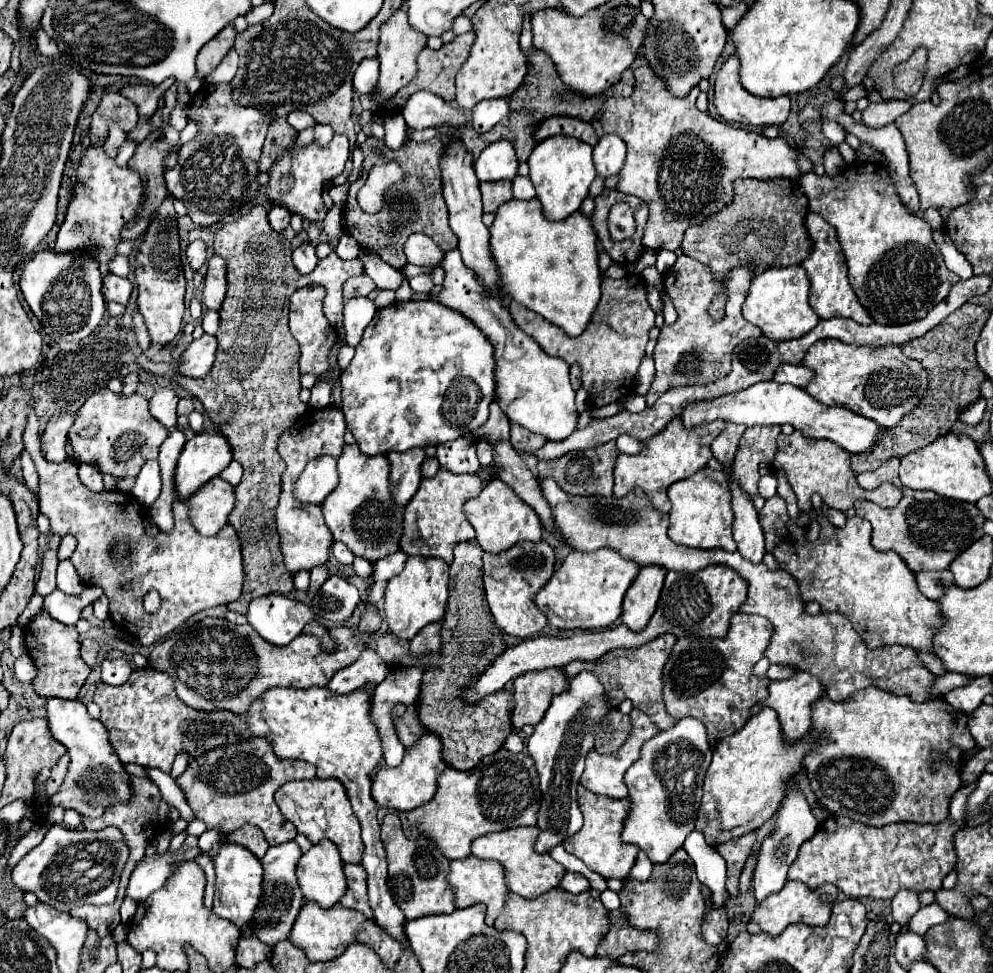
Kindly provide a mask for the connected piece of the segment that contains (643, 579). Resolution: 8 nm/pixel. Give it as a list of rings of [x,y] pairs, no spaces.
[[[642,567],[636,581],[630,585],[624,597],[622,623],[632,631],[642,631],[656,611],[656,603],[664,585],[666,569]]]

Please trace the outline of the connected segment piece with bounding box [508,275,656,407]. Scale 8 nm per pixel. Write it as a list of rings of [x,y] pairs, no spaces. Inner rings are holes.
[[[636,275],[636,279],[634,277],[624,277],[624,279],[604,277],[602,297],[600,297],[598,309],[596,309],[590,325],[586,327],[586,331],[582,335],[578,335],[578,337],[568,337],[560,327],[552,325],[550,321],[546,321],[538,313],[526,309],[518,301],[510,301],[508,309],[512,313],[514,323],[520,329],[524,329],[544,349],[544,353],[548,353],[552,357],[560,357],[568,365],[580,363],[580,367],[582,367],[582,385],[588,391],[590,403],[594,407],[604,407],[604,405],[608,405],[612,401],[620,401],[620,399],[628,397],[634,391],[634,377],[636,377],[636,371],[638,371],[638,367],[640,367],[640,363],[644,359],[644,347],[648,343],[648,331],[654,327],[654,317],[656,317],[650,303],[648,303],[648,299],[646,299],[646,285],[644,285],[640,275]]]

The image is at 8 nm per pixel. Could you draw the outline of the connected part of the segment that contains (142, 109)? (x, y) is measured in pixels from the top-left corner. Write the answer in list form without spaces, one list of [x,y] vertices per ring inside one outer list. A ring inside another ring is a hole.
[[[166,79],[162,85],[128,85],[122,89],[122,95],[130,97],[138,107],[140,115],[152,115],[158,109],[158,101],[162,99],[164,91],[174,83],[174,79]]]

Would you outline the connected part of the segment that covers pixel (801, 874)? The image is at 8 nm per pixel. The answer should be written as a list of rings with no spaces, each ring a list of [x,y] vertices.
[[[976,781],[960,787],[950,803],[946,821],[938,825],[894,823],[886,827],[870,827],[848,817],[830,815],[814,837],[802,843],[796,861],[788,869],[788,881],[802,881],[816,889],[822,883],[834,883],[846,897],[894,899],[898,891],[938,891],[942,879],[956,865],[954,833],[966,825],[966,799],[976,789]]]

